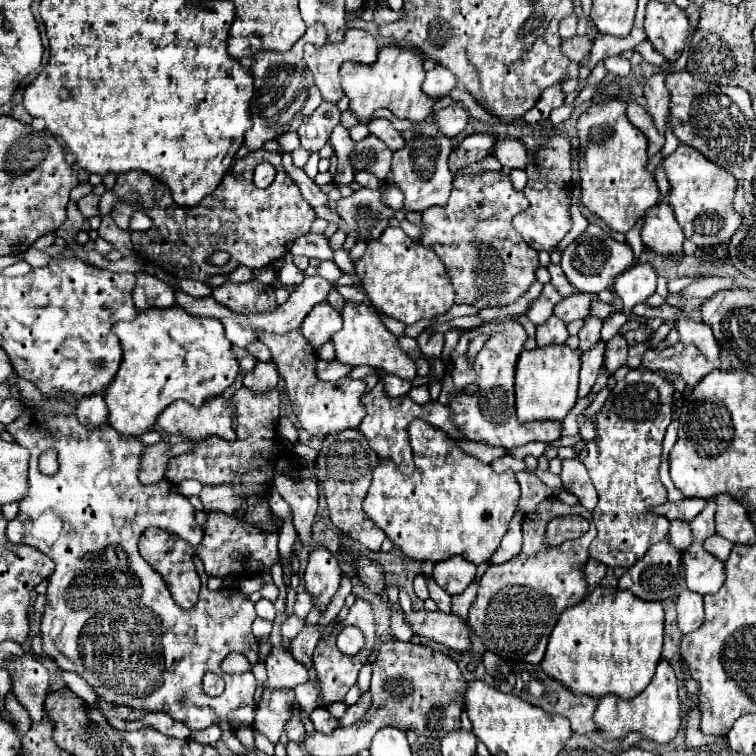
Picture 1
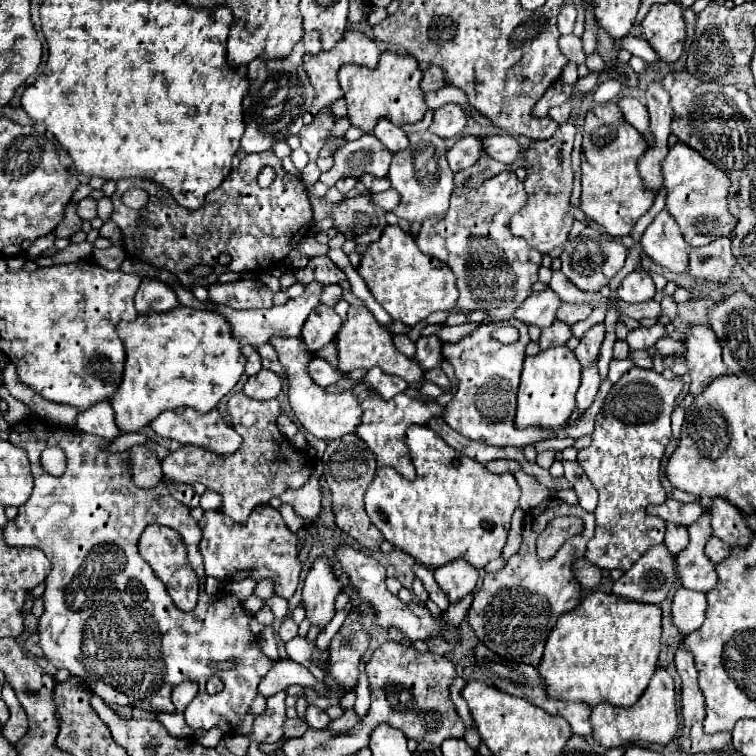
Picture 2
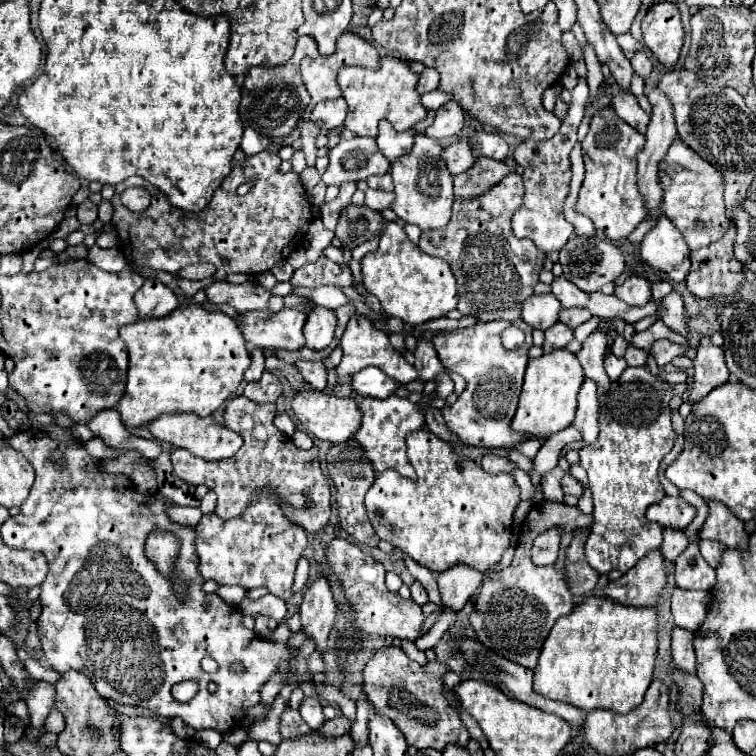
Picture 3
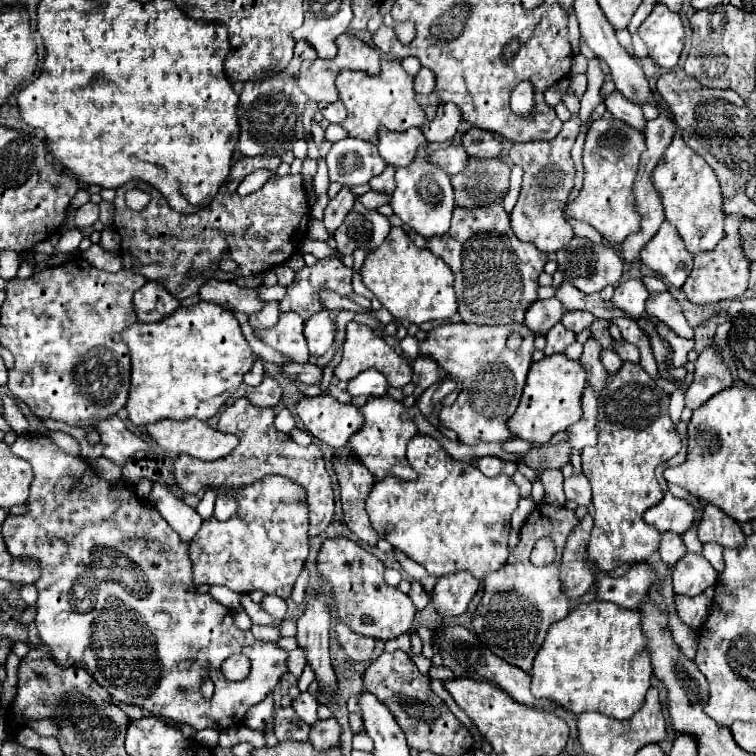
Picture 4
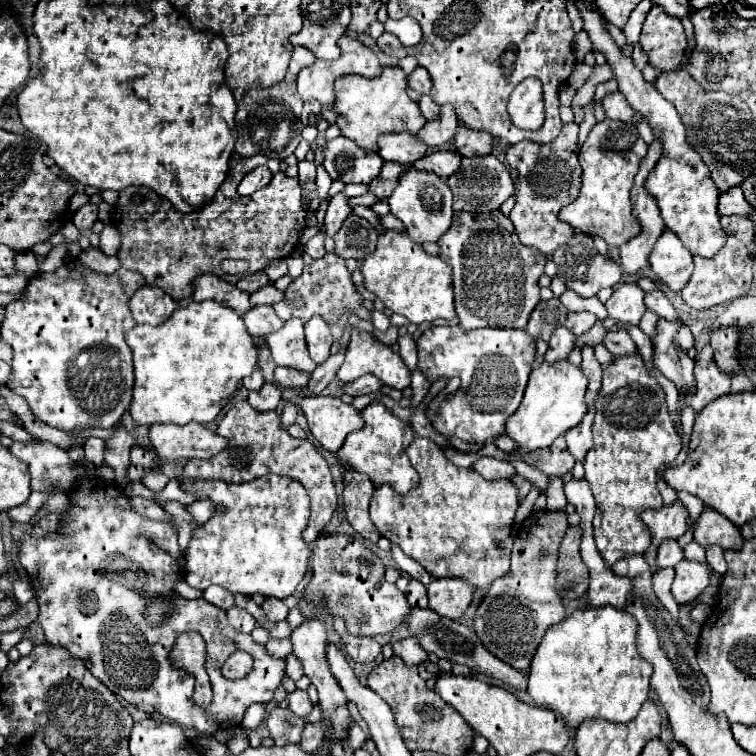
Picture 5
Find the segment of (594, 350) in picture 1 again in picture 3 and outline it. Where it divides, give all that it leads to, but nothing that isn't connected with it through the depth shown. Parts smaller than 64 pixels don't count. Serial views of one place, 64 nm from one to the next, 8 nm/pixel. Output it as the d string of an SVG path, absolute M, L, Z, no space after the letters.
M584 378L584 384L578 392L578 410L574 418L574 426L582 432L582 440L592 444L598 436L598 398L596 398L596 382L592 378Z

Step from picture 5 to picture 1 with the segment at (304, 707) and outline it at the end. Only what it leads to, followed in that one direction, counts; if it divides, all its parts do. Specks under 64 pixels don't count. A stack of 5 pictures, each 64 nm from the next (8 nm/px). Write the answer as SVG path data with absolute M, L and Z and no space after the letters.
M316 708L310 714L310 720L312 720L316 732L322 732L322 734L332 734L338 728L338 720L326 708Z

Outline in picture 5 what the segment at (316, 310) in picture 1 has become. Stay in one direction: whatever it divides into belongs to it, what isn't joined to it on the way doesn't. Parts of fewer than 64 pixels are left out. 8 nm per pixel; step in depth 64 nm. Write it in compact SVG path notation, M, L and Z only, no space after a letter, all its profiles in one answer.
M312 316L312 320L306 322L306 344L310 350L310 358L316 364L322 364L328 358L332 342L334 338L328 322L322 316Z

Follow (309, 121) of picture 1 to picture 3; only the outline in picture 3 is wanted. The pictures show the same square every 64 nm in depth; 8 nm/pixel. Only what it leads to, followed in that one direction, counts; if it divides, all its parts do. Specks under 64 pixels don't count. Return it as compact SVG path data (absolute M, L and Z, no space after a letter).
M302 122L300 130L302 130L300 132L300 140L302 140L302 150L306 154L306 162L308 162L308 166L314 166L316 152L318 152L316 138L318 138L318 134L320 134L322 128L318 124L314 124L314 122Z

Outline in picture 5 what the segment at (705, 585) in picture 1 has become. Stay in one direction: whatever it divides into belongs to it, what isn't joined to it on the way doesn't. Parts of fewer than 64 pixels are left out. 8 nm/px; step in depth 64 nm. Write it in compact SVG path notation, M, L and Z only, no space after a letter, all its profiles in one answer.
M682 560L676 564L676 578L672 582L672 594L678 604L688 604L700 596L700 592L710 584L712 568L706 562Z

